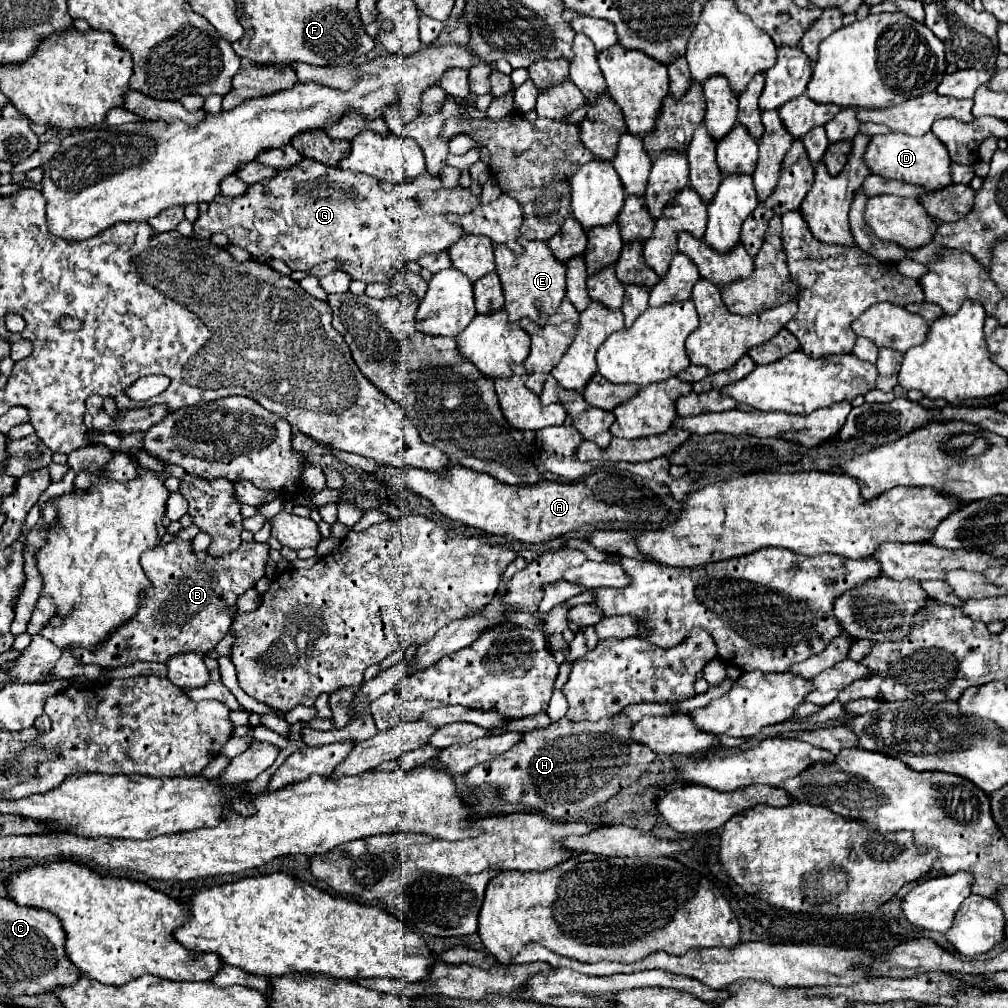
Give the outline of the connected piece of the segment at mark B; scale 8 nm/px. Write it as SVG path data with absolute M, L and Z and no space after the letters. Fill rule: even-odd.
M174 538L172 542L160 542L156 548L146 550L140 556L144 574L150 580L150 588L142 592L138 612L110 632L98 648L86 650L72 646L70 654L84 664L100 664L108 668L128 666L136 660L168 662L176 654L212 650L230 630L232 616L236 612L236 598L266 574L268 544L242 542L234 552L226 556L210 556L206 551L194 552L192 542Z

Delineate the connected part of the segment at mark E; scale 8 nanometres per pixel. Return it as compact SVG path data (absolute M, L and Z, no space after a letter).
M524 240L524 254L520 256L516 256L504 246L496 246L494 256L496 256L496 274L500 276L506 296L504 310L508 312L508 318L512 322L530 318L538 326L542 326L546 318L558 310L560 302L566 296L566 266L556 262L546 242L538 242L538 240Z

